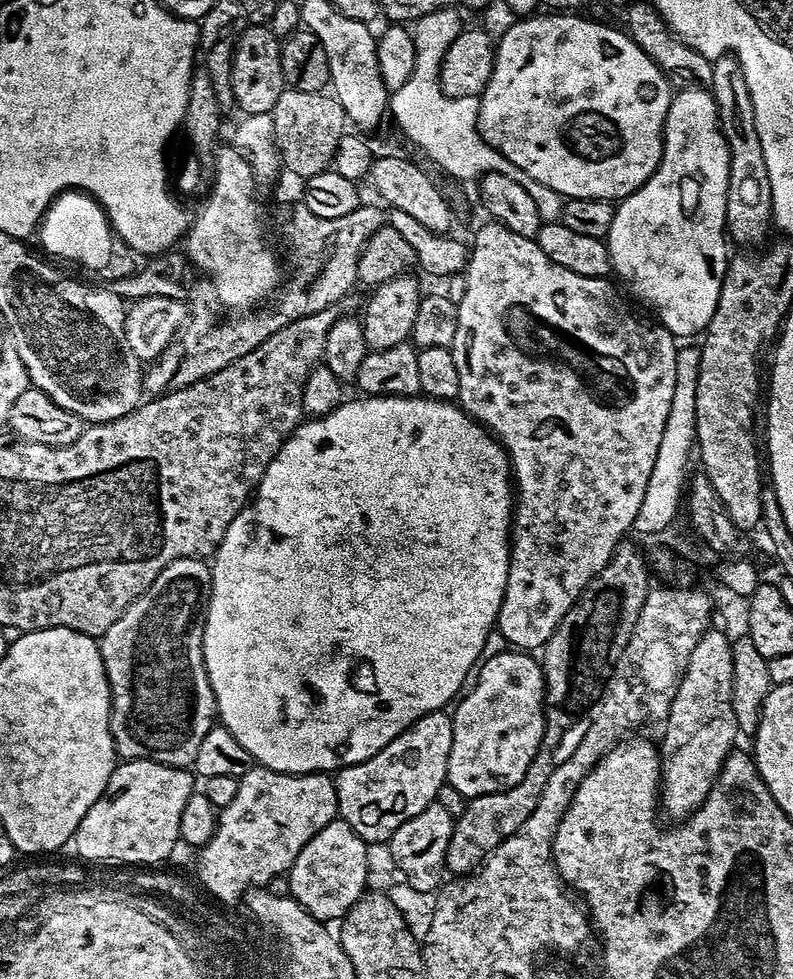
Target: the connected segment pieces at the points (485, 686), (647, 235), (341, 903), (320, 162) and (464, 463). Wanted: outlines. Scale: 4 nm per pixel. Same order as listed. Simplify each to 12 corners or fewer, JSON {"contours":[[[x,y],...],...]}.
{"contours":[[[489,655],[450,712],[446,783],[518,786],[544,737],[544,670]],[[682,88],[656,173],[616,204],[612,272],[677,338],[730,259],[731,154]],[[331,820],[288,869],[290,896],[343,920],[369,887],[369,845]],[[285,87],[271,101],[283,167],[329,171],[344,111],[319,92]],[[459,403],[305,419],[210,564],[218,720],[335,774],[457,699],[514,484]]]}

